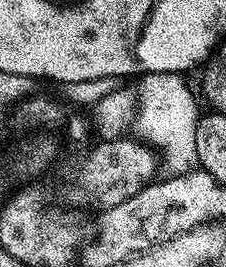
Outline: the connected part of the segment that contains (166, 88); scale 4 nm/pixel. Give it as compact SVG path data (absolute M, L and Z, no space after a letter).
M160 72L159 74L143 74L137 79L138 82L138 94L136 93L136 113L133 115L132 119L132 130L135 130L137 137L141 139L146 146L153 148L157 153L162 153L162 158L166 161L167 171L170 172L185 172L191 169L192 163L194 162L194 153L196 152L196 124L198 123L200 117L200 109L198 110L198 98L199 95L196 93L194 95L194 90L192 87L186 83L187 79L180 74L169 74L168 72Z

